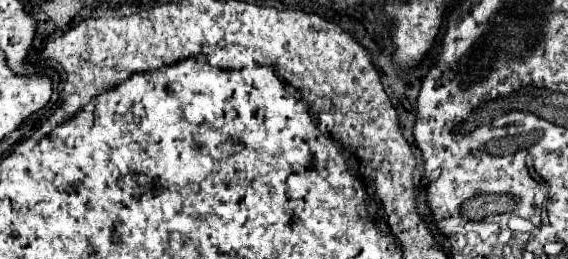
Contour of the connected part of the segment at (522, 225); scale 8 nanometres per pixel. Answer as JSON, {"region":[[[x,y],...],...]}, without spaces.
{"region":[[[512,217],[508,221],[508,227],[510,229],[507,229],[509,233],[517,233],[517,232],[533,232],[534,225],[527,221],[526,219],[520,218],[520,217]]]}

